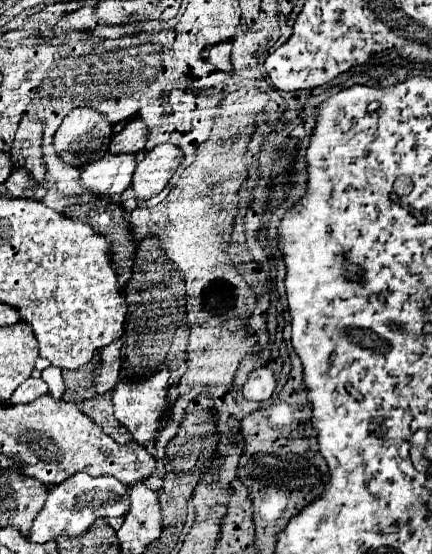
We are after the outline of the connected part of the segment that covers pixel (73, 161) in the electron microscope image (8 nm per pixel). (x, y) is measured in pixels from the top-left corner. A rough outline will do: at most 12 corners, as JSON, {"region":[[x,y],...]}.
{"region":[[94,109],[70,111],[52,145],[72,167],[108,153],[112,125]]}

